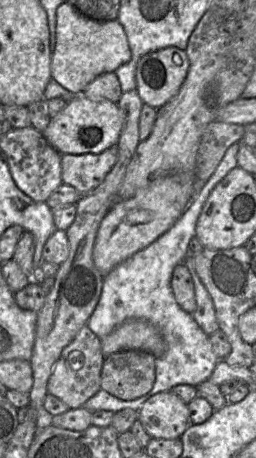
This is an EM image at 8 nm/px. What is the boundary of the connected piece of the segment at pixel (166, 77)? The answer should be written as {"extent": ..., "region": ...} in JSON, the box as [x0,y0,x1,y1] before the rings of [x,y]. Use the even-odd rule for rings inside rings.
{"extent":[136,46,189,109],"region":[[[168,46],[143,55],[136,66],[136,91],[144,104],[159,109],[178,92],[189,68],[185,50]]]}

